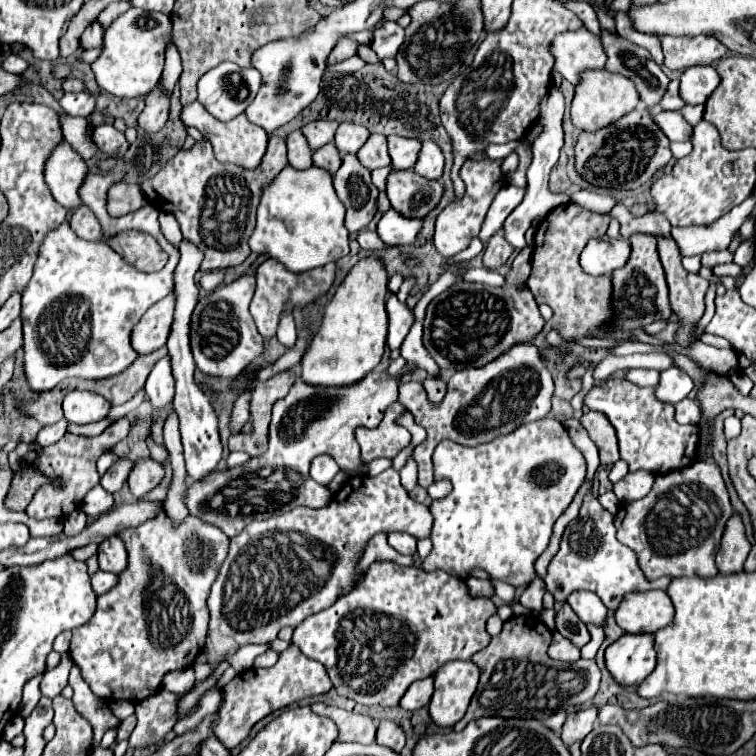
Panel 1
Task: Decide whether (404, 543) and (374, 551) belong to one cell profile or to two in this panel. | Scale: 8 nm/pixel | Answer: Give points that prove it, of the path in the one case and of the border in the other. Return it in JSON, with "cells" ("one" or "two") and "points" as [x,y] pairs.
{"cells":"two","points":[[387,533],[388,544],[392,546],[392,548],[394,548],[396,552],[399,552],[402,555],[412,556]]}

